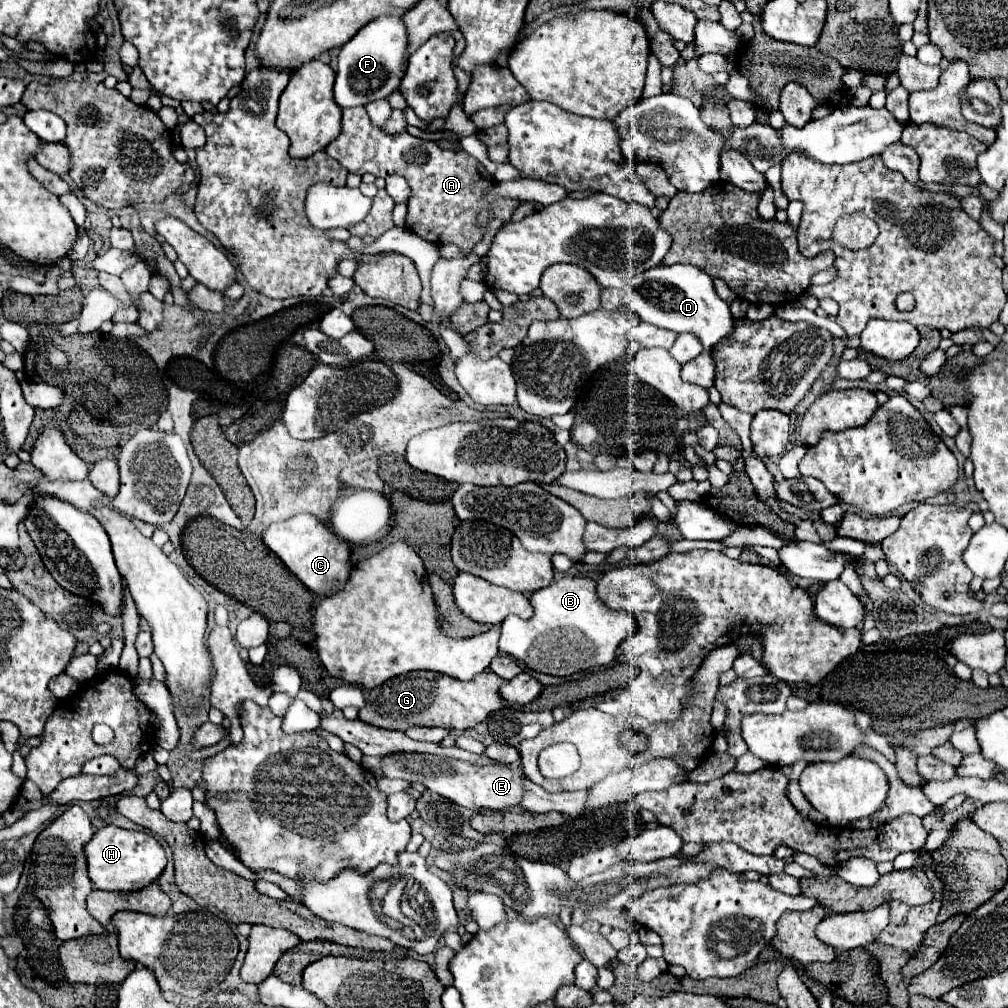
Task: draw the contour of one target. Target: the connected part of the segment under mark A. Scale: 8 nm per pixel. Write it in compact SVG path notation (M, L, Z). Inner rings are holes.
M356 106L356 108L348 108L344 110L344 116L342 116L342 132L336 140L332 140L326 148L326 152L338 160L340 164L346 166L348 172L354 172L354 174L366 174L366 172L372 172L374 176L390 176L390 174L400 174L408 180L411 188L410 200L407 203L407 214L405 227L418 234L422 240L428 240L430 244L434 246L444 246L444 244L454 244L458 246L464 254L468 254L476 242L482 240L484 230L476 230L476 214L480 210L492 210L496 214L496 218L500 218L502 222L508 222L512 212L520 206L520 202L516 200L496 200L496 202L484 202L482 196L484 192L492 186L494 178L482 168L482 164L472 158L468 152L460 150L444 150L438 146L438 142L432 142L432 140L422 140L422 138L416 138L408 132L404 134L396 134L396 136L388 136L384 134L380 128L374 128L370 124L370 118L368 118L368 112L364 106Z

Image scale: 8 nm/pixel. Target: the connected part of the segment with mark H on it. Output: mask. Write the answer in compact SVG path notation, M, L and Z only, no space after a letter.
M116 826L100 828L92 840L84 846L88 876L98 890L118 890L118 892L132 892L150 886L166 866L166 854L160 842L138 830L124 830Z

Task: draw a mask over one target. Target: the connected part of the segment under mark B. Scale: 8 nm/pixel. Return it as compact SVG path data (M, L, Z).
M564 576L536 590L530 602L534 606L534 616L530 620L508 616L502 622L500 652L524 662L530 670L552 676L570 676L594 666L608 666L616 658L618 646L638 628L630 612L610 610L598 598L592 578Z

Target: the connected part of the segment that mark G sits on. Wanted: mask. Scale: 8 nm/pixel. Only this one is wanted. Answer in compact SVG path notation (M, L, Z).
M428 670L408 672L406 676L396 676L378 688L372 688L366 706L360 710L360 720L400 732L408 730L410 726L442 726L456 730L474 728L476 724L484 722L488 714L506 706L506 702L500 698L502 684L506 684L506 680L494 672L482 672L470 682Z

